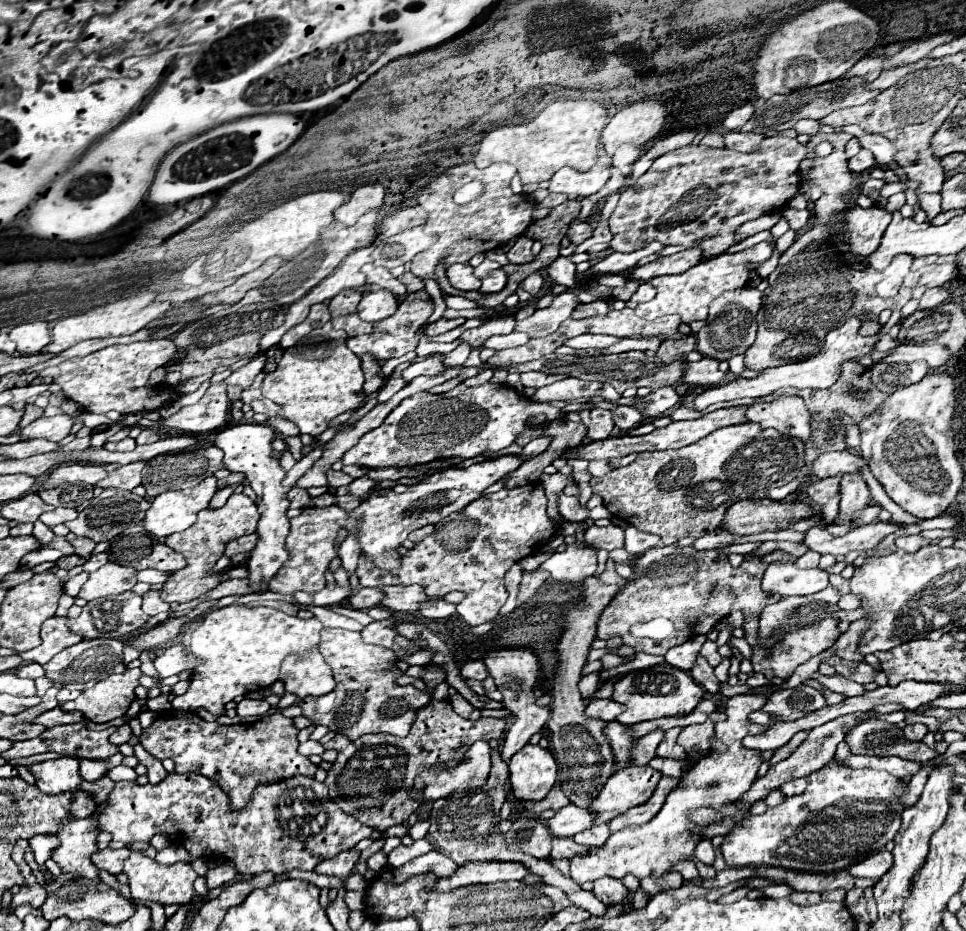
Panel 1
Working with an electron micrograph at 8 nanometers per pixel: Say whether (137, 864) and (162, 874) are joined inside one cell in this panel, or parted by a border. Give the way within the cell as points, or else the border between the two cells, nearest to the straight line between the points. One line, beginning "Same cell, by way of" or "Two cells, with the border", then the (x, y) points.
Same cell, by way of (149, 871)

